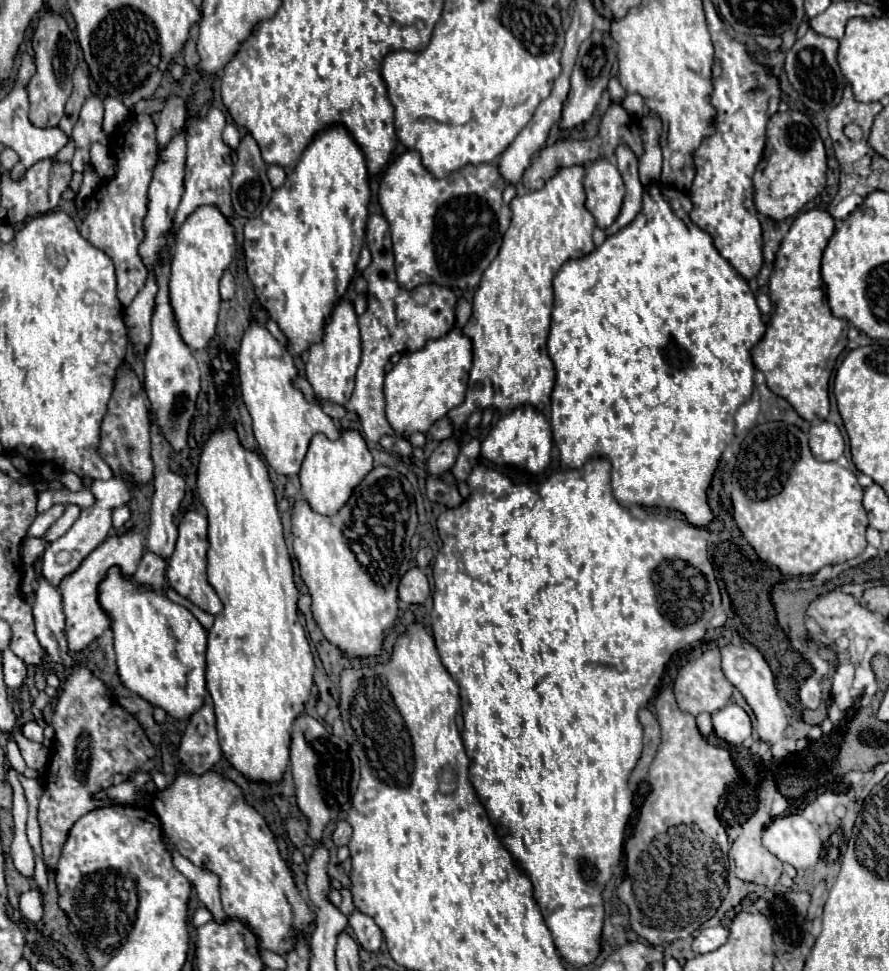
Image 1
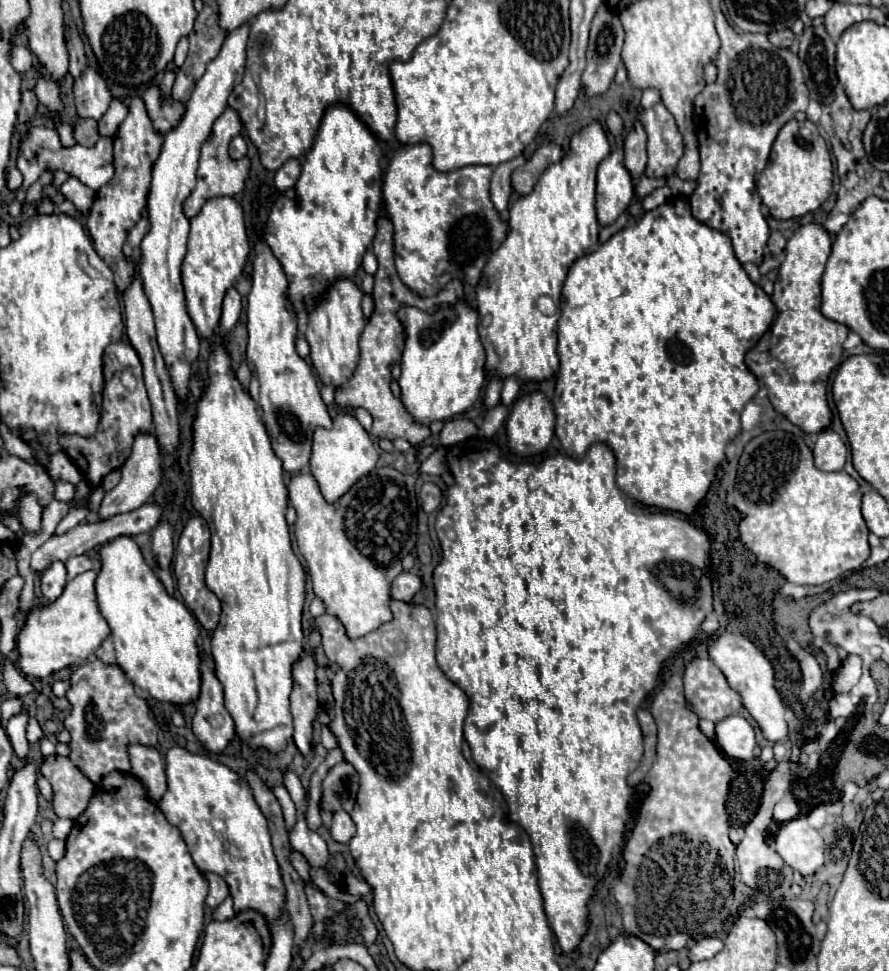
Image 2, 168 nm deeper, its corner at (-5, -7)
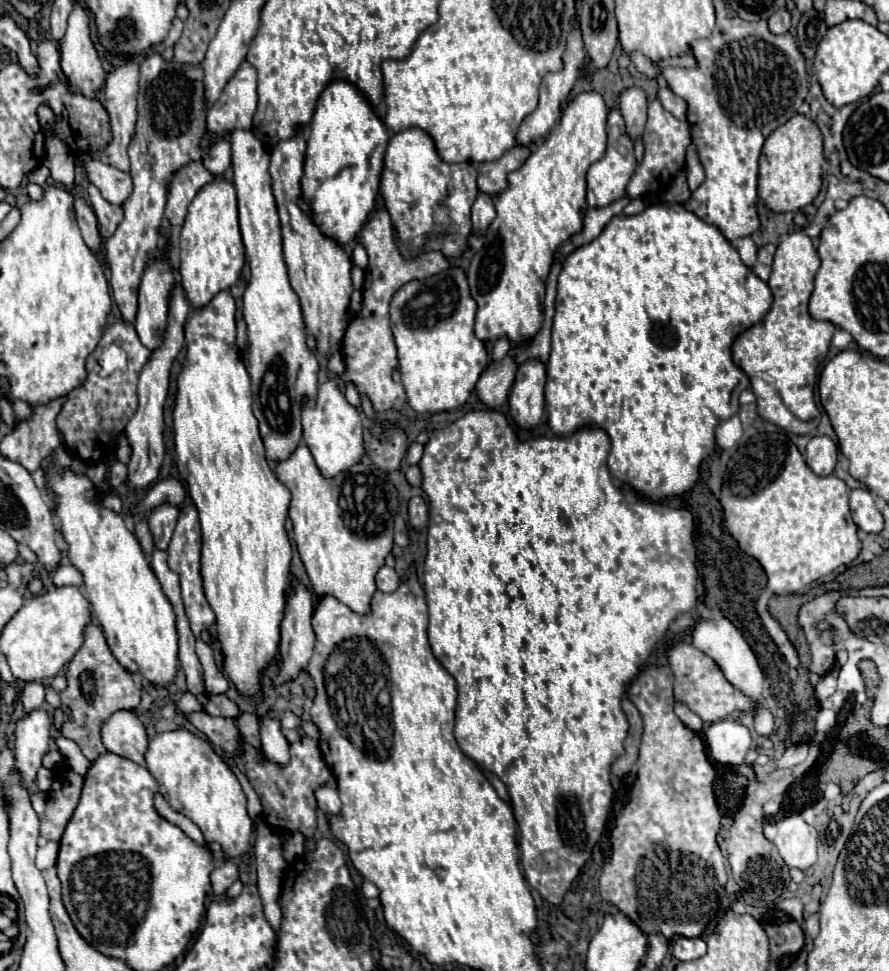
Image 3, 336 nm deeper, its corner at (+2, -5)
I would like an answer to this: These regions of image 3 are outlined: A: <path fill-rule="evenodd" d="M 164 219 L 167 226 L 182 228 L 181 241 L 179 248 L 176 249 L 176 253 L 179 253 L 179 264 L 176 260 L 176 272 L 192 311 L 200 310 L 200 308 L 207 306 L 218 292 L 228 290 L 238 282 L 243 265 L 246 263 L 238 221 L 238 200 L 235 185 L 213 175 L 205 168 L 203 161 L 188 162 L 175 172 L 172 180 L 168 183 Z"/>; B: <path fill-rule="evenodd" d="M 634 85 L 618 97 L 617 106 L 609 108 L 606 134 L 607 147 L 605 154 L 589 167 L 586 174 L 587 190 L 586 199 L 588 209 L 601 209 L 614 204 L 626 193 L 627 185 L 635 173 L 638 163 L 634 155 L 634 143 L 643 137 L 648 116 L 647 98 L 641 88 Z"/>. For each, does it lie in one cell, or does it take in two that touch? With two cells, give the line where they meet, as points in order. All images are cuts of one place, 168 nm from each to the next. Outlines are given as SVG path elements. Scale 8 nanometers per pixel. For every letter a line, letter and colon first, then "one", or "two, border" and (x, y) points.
A: two, border (216, 178), (209, 181), (192, 198), (188, 204), (182, 227)
B: two, border (617, 106), (626, 134), (634, 142)

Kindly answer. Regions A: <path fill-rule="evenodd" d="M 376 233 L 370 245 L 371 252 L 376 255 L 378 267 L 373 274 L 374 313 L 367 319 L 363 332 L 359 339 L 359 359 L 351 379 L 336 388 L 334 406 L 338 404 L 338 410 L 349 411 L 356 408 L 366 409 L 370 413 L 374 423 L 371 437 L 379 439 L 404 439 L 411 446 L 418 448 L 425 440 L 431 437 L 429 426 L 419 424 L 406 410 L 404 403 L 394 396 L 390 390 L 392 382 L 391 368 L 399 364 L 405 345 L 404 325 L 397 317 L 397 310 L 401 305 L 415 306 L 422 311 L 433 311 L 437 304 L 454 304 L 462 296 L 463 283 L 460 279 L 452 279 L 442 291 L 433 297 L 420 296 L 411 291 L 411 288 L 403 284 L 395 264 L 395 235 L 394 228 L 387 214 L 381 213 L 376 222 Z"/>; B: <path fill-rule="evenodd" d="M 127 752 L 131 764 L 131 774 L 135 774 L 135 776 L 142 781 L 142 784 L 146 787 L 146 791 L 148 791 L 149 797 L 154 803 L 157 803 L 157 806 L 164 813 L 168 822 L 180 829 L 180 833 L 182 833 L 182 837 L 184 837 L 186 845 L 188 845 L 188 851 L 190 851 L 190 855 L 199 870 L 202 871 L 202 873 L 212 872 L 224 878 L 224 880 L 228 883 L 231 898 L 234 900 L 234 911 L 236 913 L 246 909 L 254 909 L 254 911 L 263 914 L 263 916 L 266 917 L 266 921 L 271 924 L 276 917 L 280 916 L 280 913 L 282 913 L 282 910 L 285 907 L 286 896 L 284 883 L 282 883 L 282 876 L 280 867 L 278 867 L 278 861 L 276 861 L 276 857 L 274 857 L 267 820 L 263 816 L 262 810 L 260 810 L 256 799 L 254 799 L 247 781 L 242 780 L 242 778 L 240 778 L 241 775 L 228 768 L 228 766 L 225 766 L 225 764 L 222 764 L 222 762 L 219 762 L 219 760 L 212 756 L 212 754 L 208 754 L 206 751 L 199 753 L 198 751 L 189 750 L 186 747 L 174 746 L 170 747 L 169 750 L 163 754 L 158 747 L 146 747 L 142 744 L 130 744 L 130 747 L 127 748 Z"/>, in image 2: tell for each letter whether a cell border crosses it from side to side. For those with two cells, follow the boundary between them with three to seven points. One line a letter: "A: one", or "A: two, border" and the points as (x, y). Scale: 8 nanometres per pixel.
A: one
B: two, border (164, 754), (163, 769), (166, 788), (160, 801), (157, 803)

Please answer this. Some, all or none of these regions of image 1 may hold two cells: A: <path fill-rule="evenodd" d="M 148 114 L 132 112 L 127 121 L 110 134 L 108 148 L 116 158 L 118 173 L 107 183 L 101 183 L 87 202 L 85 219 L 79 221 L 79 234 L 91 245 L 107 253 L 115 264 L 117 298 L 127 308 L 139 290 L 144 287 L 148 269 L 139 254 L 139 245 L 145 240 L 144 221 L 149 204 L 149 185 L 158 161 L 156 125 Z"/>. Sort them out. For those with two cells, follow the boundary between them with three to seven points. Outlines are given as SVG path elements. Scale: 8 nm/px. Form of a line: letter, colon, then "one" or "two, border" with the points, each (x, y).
A: one

